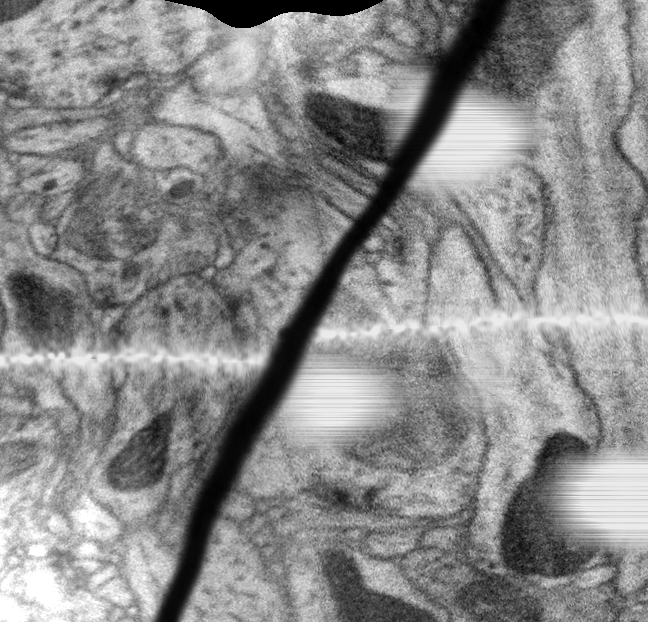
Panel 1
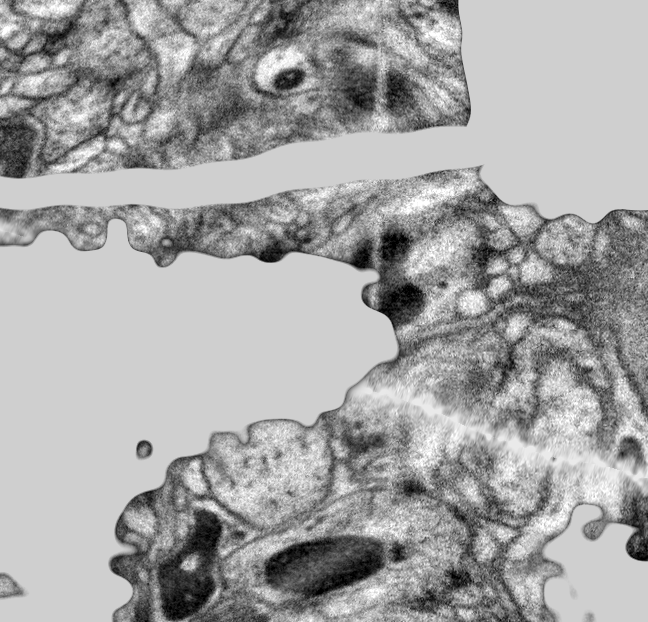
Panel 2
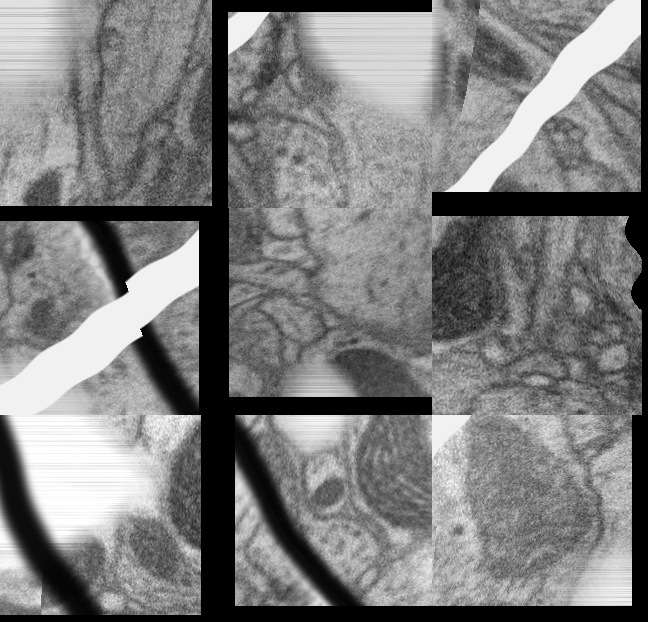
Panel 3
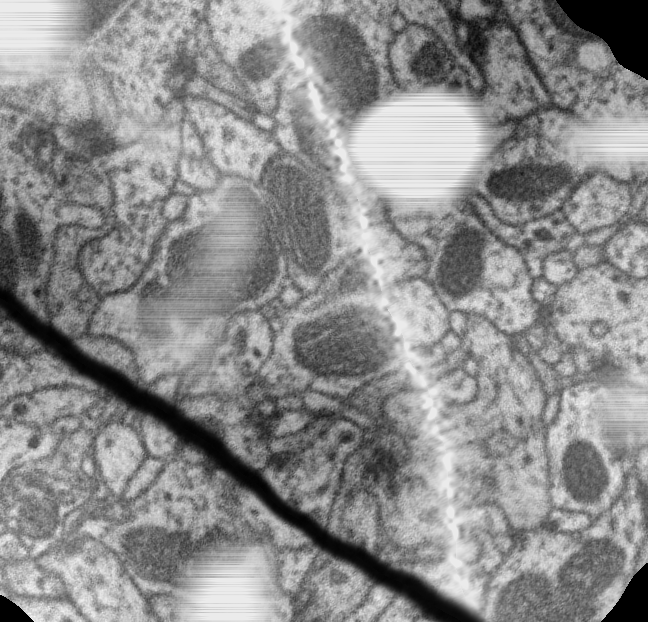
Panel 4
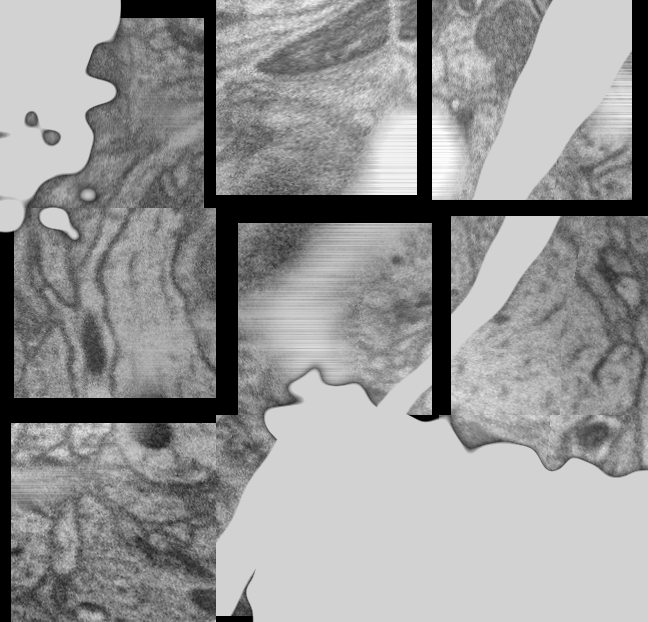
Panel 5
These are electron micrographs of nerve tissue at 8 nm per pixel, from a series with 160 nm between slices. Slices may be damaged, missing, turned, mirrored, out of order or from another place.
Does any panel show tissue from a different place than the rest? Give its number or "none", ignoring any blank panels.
4

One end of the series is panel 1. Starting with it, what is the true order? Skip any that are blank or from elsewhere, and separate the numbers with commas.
1, 3, 5, 2

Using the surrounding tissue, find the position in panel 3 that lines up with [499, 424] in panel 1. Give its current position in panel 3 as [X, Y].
[620, 523]

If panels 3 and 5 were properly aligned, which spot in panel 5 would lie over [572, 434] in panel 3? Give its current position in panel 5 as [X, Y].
[199, 190]

